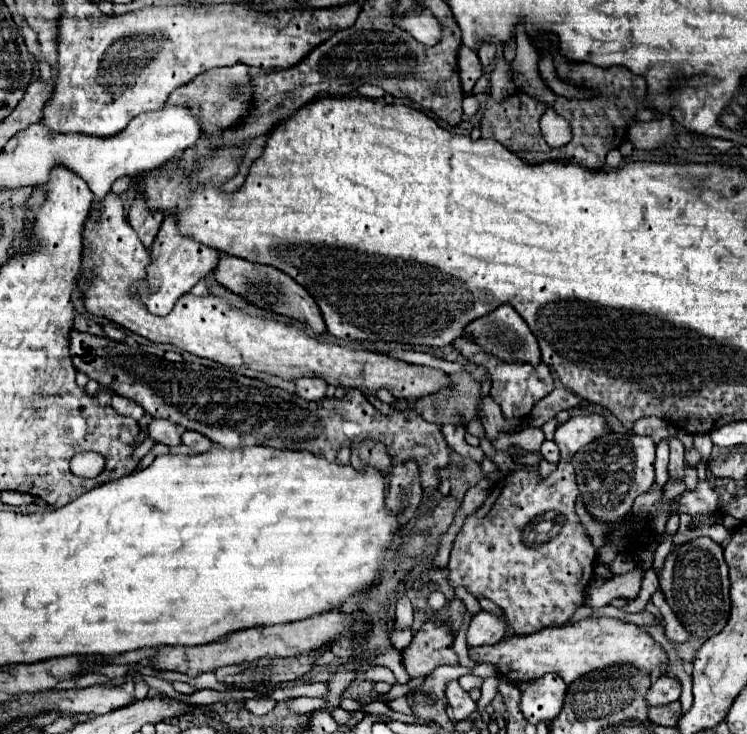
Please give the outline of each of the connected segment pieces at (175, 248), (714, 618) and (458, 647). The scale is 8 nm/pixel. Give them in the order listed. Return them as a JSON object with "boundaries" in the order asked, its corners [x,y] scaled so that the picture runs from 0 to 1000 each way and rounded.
{"boundaries":[[[[228,290],[220,296],[217,309],[206,326],[203,334],[203,358],[198,361],[198,388],[203,391],[198,399],[193,399],[193,416],[206,429],[225,429],[236,407],[246,399],[252,399],[270,377],[276,377],[281,369],[289,366],[295,353],[295,342],[284,339],[278,334],[270,334],[238,315],[236,293]]],[[[934,732],[929,737],[902,743],[889,764],[886,778],[881,781],[881,789],[892,822],[908,838],[918,860],[932,868],[948,871],[964,862],[964,857],[969,857],[977,835],[977,789],[975,770],[969,767],[967,745],[961,740],[948,732]]],[[[624,835],[620,843],[620,849],[613,862],[609,866],[606,875],[606,884],[614,895],[614,905],[633,911],[637,907],[636,902],[632,902],[627,891],[627,879],[624,875],[624,860],[632,846],[633,838]]]]}

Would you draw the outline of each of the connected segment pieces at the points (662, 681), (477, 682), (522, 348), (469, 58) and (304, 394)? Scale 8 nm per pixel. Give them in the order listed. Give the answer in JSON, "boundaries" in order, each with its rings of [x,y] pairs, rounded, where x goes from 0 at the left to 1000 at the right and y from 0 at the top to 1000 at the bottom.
{"boundaries":[[[[894,920],[881,922],[865,944],[865,958],[870,963],[876,963],[876,960],[892,960],[900,955],[908,955],[910,941],[913,941],[913,936],[905,922],[894,922]]],[[[625,918],[613,925],[617,936],[624,941],[628,943],[635,937],[643,937],[645,933],[645,924],[636,921],[633,918]]],[[[672,416],[669,421],[661,421],[659,426],[632,437],[624,446],[621,456],[635,462],[651,481],[669,486],[672,492],[707,492],[712,497],[723,495],[723,475],[720,475],[718,459],[712,456],[712,451],[701,440],[701,435],[683,416]]],[[[618,61],[616,69],[613,69],[613,94],[616,94],[616,108],[618,108],[618,121],[629,129],[635,113],[645,102],[645,89],[643,89],[637,69]]],[[[402,514],[396,516],[396,535],[410,546],[428,546],[436,538],[439,522],[426,514]]]]}

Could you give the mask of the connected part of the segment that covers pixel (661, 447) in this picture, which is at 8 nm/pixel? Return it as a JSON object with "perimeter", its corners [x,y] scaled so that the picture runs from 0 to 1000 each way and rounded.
{"perimeter":[[[886,599],[878,608],[877,623],[877,649],[878,658],[884,666],[889,666],[896,647],[894,647],[894,631],[896,631],[896,609],[892,599]]]}

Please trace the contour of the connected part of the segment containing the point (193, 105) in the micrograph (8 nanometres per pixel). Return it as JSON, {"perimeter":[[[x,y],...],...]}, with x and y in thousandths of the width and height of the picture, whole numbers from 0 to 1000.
{"perimeter":[[[324,86],[276,97],[276,99],[265,102],[262,108],[257,108],[254,113],[249,113],[246,119],[236,121],[225,132],[225,140],[230,140],[230,143],[254,146],[262,154],[262,159],[268,159],[270,178],[284,181],[284,184],[289,184],[289,178],[295,181],[297,176],[316,170],[321,165],[321,159],[327,159],[335,138],[337,138],[337,108],[332,105],[332,91]]]}

